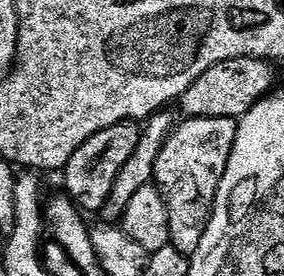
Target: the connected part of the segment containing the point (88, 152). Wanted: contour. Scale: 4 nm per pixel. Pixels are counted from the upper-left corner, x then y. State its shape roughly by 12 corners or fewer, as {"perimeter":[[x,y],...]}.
{"perimeter":[[135,121],[89,137],[65,168],[80,212],[102,212],[133,157]]}

